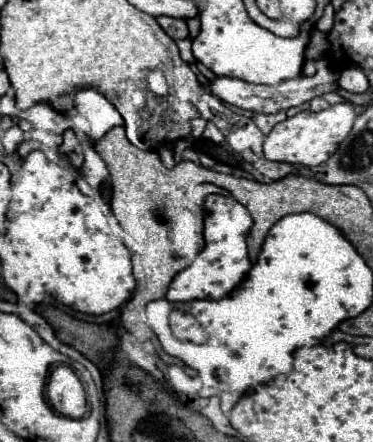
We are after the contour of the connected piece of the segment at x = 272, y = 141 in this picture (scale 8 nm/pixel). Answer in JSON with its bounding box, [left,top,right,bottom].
[265,102,357,167]

